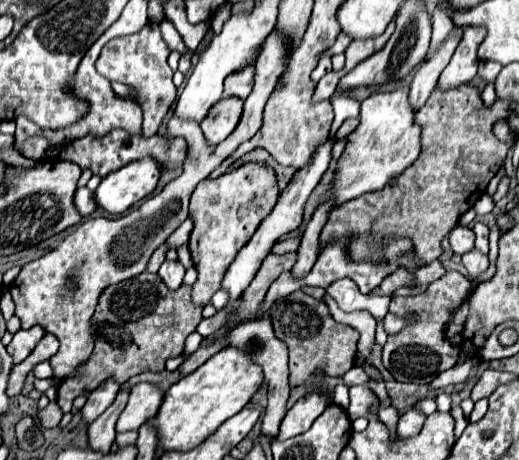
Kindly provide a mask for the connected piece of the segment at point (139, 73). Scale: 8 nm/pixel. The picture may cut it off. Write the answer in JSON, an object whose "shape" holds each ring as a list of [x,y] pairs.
{"shape":[[[148,24],[136,34],[110,40],[104,46],[104,50],[96,62],[96,70],[104,78],[124,82],[134,88],[132,96],[140,102],[142,112],[144,112],[144,124],[142,124],[144,136],[154,136],[158,132],[164,114],[168,112],[168,108],[176,100],[176,86],[172,82],[174,72],[168,66],[168,54],[170,54],[170,50],[160,36],[158,24]]]}

